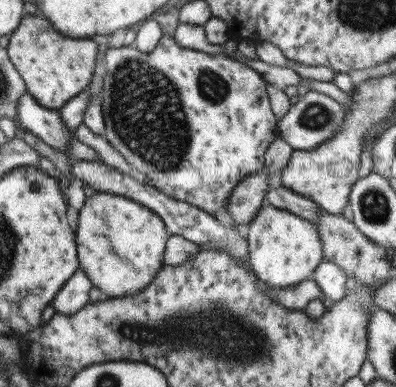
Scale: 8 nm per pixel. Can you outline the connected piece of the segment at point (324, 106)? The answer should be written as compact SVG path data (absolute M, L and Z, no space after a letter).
M309 90L296 103L290 105L283 118L277 124L278 135L294 150L312 150L319 143L333 137L341 126L346 109L331 97L317 91Z

